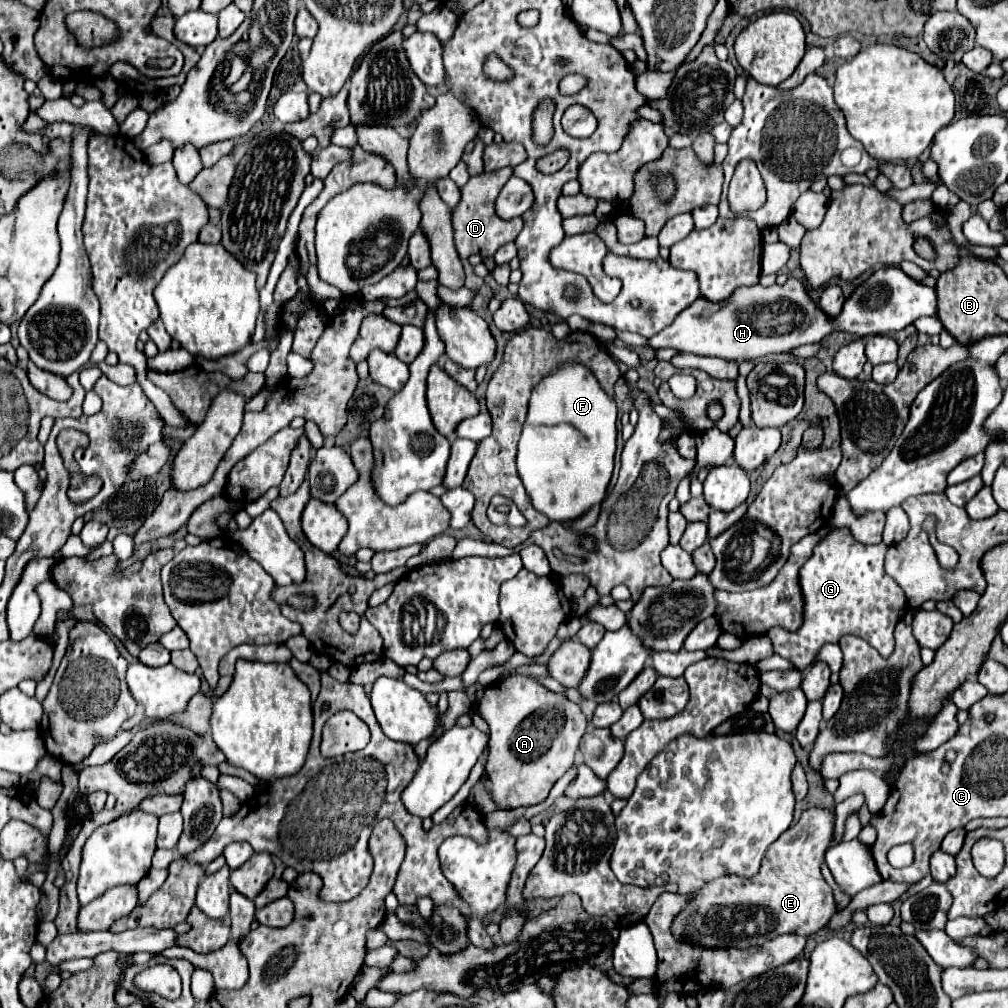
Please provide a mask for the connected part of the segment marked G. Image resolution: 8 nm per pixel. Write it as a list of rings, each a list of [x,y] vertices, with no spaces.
[[[833,529],[833,533],[829,533],[829,537],[821,541],[821,545],[817,545],[811,559],[799,569],[799,587],[801,587],[803,605],[805,605],[803,625],[797,631],[787,631],[781,627],[769,629],[767,635],[773,643],[773,651],[777,655],[785,655],[785,659],[797,671],[805,671],[815,663],[819,649],[825,643],[839,643],[839,639],[849,633],[849,635],[859,635],[869,645],[873,645],[883,657],[889,657],[895,645],[893,629],[903,619],[903,613],[907,611],[907,601],[901,587],[885,573],[885,567],[883,567],[885,553],[887,553],[885,543],[861,545],[859,541],[853,539],[849,529]]]

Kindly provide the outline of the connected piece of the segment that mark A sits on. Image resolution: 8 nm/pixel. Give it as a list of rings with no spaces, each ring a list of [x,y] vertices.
[[[511,677],[503,681],[495,681],[487,687],[485,697],[475,705],[475,709],[483,715],[489,725],[489,757],[487,757],[487,773],[493,789],[493,799],[501,809],[517,809],[539,805],[547,799],[551,787],[567,773],[575,763],[575,751],[579,747],[581,737],[587,733],[587,717],[579,709],[577,703],[571,703],[561,693],[553,693],[539,685],[529,677]]]

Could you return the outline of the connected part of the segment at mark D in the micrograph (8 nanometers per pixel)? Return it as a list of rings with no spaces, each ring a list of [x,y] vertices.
[[[505,167],[493,173],[481,173],[477,177],[471,177],[465,187],[461,187],[461,205],[453,211],[453,231],[455,231],[455,247],[459,251],[461,259],[467,259],[469,255],[477,253],[481,257],[493,257],[495,251],[511,241],[521,233],[523,219],[515,217],[509,221],[503,221],[495,213],[495,199],[503,185],[509,181],[513,169]]]

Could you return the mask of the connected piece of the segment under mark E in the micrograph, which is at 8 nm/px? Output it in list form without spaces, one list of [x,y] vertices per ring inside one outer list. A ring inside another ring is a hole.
[[[811,807],[803,811],[801,819],[769,847],[769,853],[761,863],[759,881],[757,877],[751,877],[749,881],[741,881],[739,877],[719,877],[717,881],[705,883],[701,889],[693,893],[689,903],[673,919],[673,937],[677,941],[687,941],[691,945],[699,945],[705,949],[749,949],[763,945],[765,941],[771,941],[783,933],[795,933],[803,937],[817,933],[835,913],[831,887],[821,875],[825,851],[833,835],[833,825],[835,813],[825,807]]]

